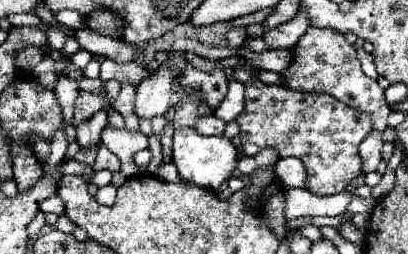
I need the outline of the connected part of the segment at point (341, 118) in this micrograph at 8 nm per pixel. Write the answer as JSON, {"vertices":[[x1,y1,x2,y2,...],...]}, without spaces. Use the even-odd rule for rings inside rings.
{"vertices":[[249,61,245,63,247,67,237,67,233,73,233,79,245,85,245,111,237,117,245,155,275,147,281,157,301,159,309,173,309,191,315,195,341,193,351,179,361,177,361,157,357,147,365,135,371,133,371,121,365,113,337,103,323,93,301,93,281,85,265,85,249,73,253,65]]}

